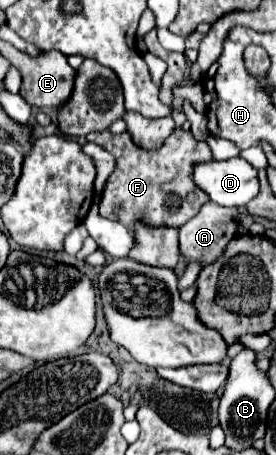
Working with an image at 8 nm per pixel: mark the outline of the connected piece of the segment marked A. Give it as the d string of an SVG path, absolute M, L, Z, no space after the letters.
M206 202L200 212L180 228L180 252L188 262L214 262L236 236L238 222L240 216L236 208Z

